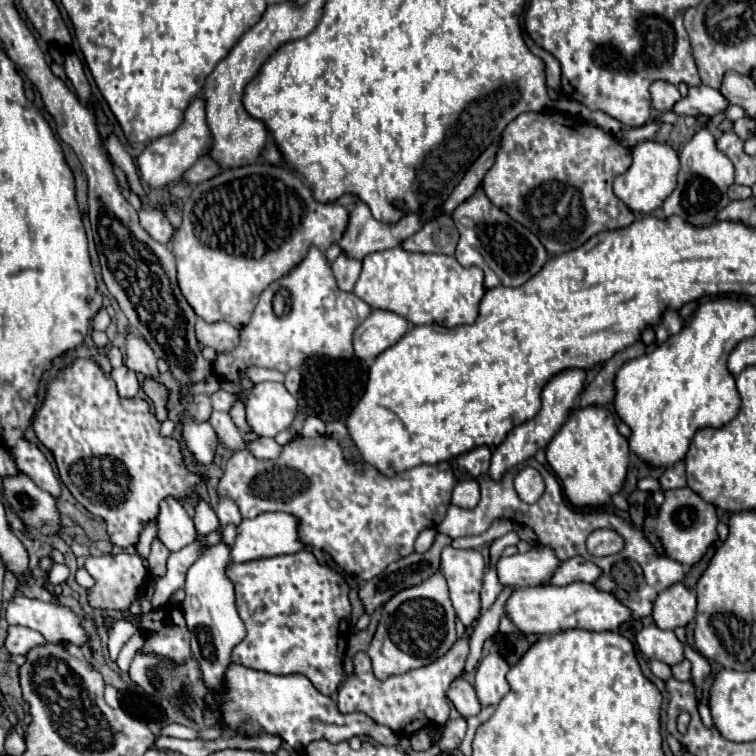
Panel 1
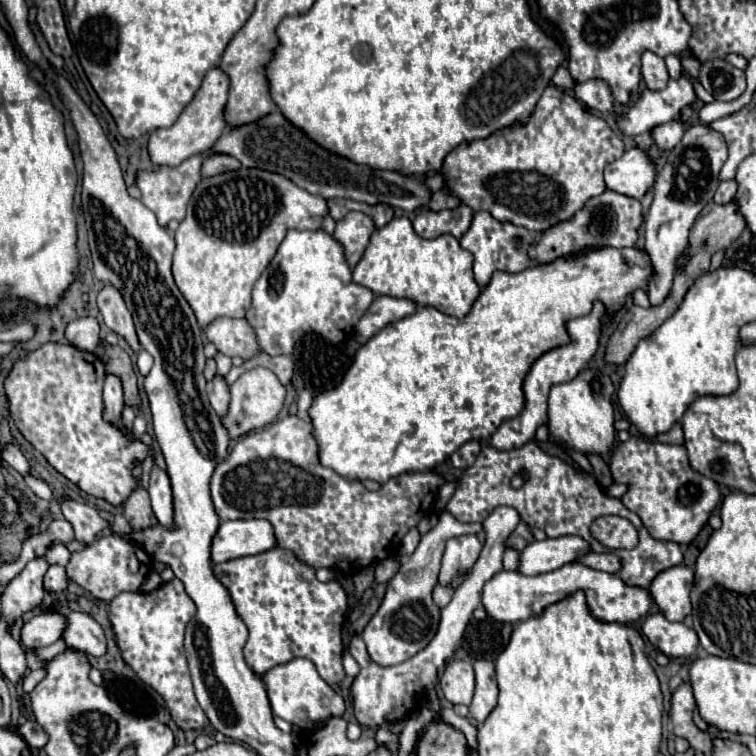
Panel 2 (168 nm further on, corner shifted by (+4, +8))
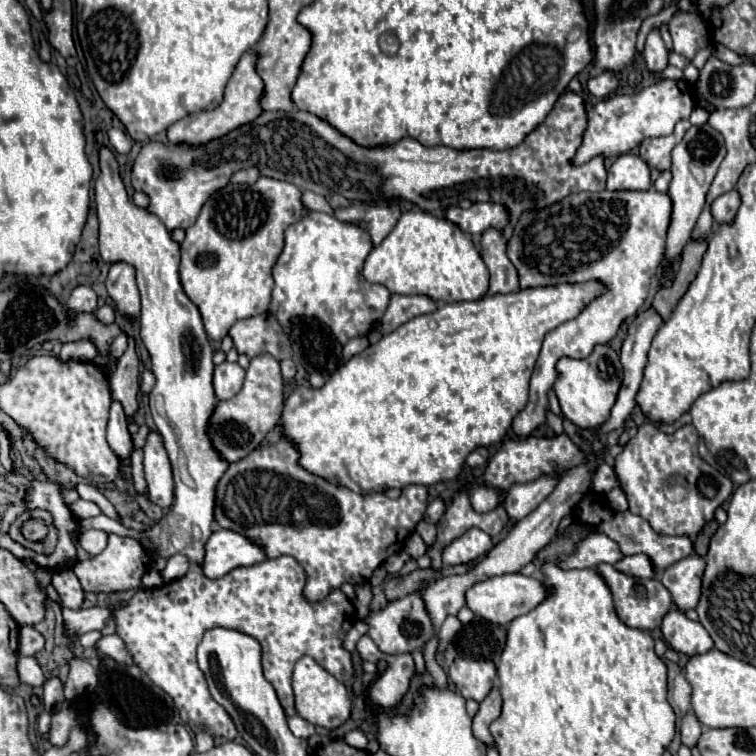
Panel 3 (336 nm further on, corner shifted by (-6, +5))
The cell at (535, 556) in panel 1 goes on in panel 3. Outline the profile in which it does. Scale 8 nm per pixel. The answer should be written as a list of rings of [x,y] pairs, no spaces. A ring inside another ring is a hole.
[[[592,532],[576,544],[576,550],[570,556],[560,558],[558,566],[562,570],[568,570],[568,568],[594,568],[600,562],[614,564],[620,558],[622,558],[622,554],[620,554],[618,544],[614,540],[610,540],[604,534]]]

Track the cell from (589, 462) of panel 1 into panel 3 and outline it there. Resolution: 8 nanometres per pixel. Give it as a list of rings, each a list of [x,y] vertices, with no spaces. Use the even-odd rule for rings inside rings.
[[[604,344],[596,346],[596,350],[586,360],[562,358],[556,368],[560,370],[560,376],[554,384],[554,392],[560,400],[564,418],[574,422],[578,428],[594,432],[594,426],[602,426],[602,422],[610,418],[610,410],[622,386],[622,364],[618,354],[608,344]]]

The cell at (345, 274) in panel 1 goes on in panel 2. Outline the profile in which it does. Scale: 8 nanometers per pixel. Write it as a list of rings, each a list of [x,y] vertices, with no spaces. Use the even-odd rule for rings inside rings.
[[[350,211],[344,219],[336,221],[334,237],[336,237],[336,241],[340,241],[344,245],[350,267],[354,267],[360,261],[360,257],[364,255],[364,249],[370,241],[370,235],[374,231],[376,231],[376,225],[374,225],[372,217],[368,217],[366,213],[360,213],[360,211]]]

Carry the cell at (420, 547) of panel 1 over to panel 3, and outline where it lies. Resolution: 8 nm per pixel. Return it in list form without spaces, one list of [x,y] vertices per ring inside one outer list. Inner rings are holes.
[[[410,534],[410,538],[406,540],[406,548],[404,548],[412,558],[420,558],[426,554],[426,544],[424,540],[420,538],[420,534]]]

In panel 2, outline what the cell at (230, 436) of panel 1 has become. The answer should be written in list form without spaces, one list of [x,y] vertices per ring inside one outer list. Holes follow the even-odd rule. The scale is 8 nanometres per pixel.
[[[214,375],[214,379],[208,381],[208,399],[210,399],[210,405],[214,407],[214,411],[224,417],[226,411],[228,411],[228,403],[230,403],[230,389],[228,389],[228,383],[222,375]]]

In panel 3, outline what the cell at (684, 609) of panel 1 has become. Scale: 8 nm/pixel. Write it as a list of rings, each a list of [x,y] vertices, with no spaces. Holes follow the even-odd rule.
[[[690,554],[682,558],[680,562],[668,566],[660,574],[660,582],[668,588],[672,594],[674,604],[686,612],[690,608],[696,608],[700,600],[700,586],[702,586],[702,574],[704,574],[706,562],[698,554]]]

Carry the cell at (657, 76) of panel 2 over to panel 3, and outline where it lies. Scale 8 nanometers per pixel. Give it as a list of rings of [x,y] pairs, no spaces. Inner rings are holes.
[[[660,32],[648,34],[644,48],[644,62],[650,72],[662,72],[668,66],[668,50],[664,46],[664,40],[660,38]]]

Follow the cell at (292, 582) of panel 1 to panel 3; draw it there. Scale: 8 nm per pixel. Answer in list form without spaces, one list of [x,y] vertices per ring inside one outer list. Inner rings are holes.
[[[278,556],[278,558],[268,558],[260,564],[252,566],[242,566],[234,568],[232,572],[224,574],[222,578],[210,580],[206,578],[198,568],[186,572],[182,578],[174,580],[172,584],[164,584],[160,588],[142,588],[138,590],[124,608],[116,612],[116,634],[126,642],[126,648],[132,654],[134,664],[156,684],[160,686],[166,694],[172,696],[180,718],[196,730],[198,726],[204,726],[210,736],[222,736],[226,740],[236,738],[236,726],[230,720],[230,716],[224,712],[220,704],[216,704],[208,692],[204,674],[200,672],[196,664],[196,646],[202,640],[202,634],[208,628],[224,626],[224,628],[234,628],[244,634],[254,636],[260,646],[262,646],[262,664],[264,664],[264,676],[270,680],[274,686],[284,710],[288,716],[294,714],[294,696],[292,696],[292,686],[290,686],[290,676],[294,670],[296,660],[302,656],[312,656],[326,672],[330,672],[334,678],[340,682],[348,682],[352,674],[352,660],[350,652],[344,648],[344,636],[350,630],[356,620],[356,610],[348,596],[338,588],[332,590],[326,600],[322,602],[308,602],[304,598],[304,586],[306,586],[306,572],[304,568],[292,558],[292,556]]]

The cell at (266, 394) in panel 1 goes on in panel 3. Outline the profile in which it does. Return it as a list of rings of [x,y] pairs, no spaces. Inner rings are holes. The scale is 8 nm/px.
[[[258,356],[250,360],[250,368],[246,370],[246,380],[242,390],[224,402],[216,404],[214,416],[210,418],[210,440],[214,448],[228,462],[236,462],[250,454],[260,446],[264,436],[274,430],[282,416],[284,402],[284,380],[280,374],[280,364],[272,356]]]

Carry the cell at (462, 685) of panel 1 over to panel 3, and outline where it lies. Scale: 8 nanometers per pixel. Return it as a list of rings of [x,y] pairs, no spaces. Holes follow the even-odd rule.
[[[456,658],[450,666],[448,676],[458,694],[462,694],[466,700],[472,698],[476,702],[482,702],[496,682],[496,668],[488,660]]]

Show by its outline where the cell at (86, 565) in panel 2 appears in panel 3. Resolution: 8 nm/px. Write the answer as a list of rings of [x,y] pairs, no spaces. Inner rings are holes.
[[[116,534],[108,536],[108,546],[104,552],[100,552],[98,556],[90,558],[90,560],[82,560],[78,562],[72,570],[78,576],[82,588],[86,592],[124,592],[124,590],[132,590],[132,588],[142,588],[142,576],[148,572],[152,564],[152,556],[146,548],[142,548],[140,542],[132,540],[132,538],[122,538]]]

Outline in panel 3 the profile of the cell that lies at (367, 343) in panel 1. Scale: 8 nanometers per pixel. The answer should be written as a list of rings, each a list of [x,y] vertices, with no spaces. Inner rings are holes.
[[[394,294],[390,298],[390,304],[388,304],[384,316],[378,320],[376,330],[380,334],[388,334],[388,332],[396,330],[400,324],[408,322],[410,318],[430,314],[436,308],[438,308],[438,304],[428,296],[400,296],[400,294]]]

